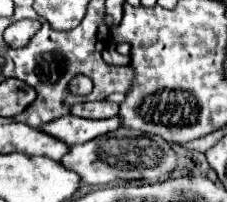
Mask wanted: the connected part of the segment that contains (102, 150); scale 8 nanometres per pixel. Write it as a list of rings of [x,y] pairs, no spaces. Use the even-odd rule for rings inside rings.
[[[118,128],[86,144],[72,146],[70,152],[62,158],[62,164],[66,164],[66,168],[70,168],[72,172],[78,172],[84,184],[94,184],[94,186],[108,186],[116,180],[142,180],[142,178],[148,182],[154,182],[166,172],[174,170],[176,152],[160,136]]]

